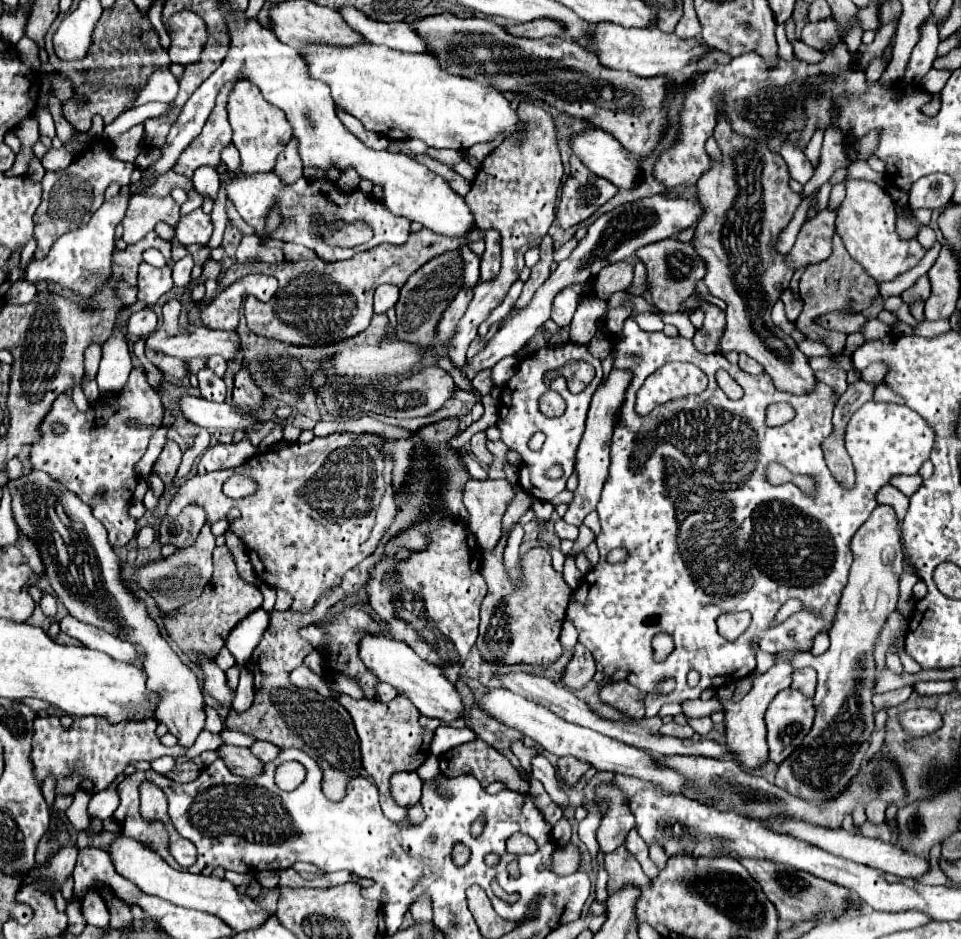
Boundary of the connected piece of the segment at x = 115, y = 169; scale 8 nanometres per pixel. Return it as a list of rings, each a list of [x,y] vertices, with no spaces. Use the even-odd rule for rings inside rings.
[[[92,143],[82,157],[90,157],[90,159],[74,159],[74,163],[62,171],[48,171],[42,179],[42,203],[34,215],[34,235],[38,239],[38,249],[34,253],[36,259],[46,257],[50,245],[54,245],[54,241],[62,235],[68,233],[68,225],[72,223],[74,227],[80,227],[80,221],[90,221],[92,211],[96,211],[102,203],[104,203],[104,191],[108,189],[110,183],[120,183],[120,185],[128,185],[130,183],[130,175],[134,171],[132,165],[118,161],[112,157],[110,147],[106,143]],[[60,177],[64,177],[64,191],[62,191],[62,183]]]

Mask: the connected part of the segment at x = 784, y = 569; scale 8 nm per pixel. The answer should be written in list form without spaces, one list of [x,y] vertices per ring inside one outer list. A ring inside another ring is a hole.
[[[630,317],[624,325],[624,339],[616,343],[614,367],[634,371],[634,379],[616,419],[610,475],[596,507],[602,525],[602,531],[596,537],[600,563],[590,573],[586,573],[584,583],[574,591],[568,605],[568,617],[580,633],[578,643],[582,643],[592,653],[592,657],[604,665],[606,679],[600,683],[600,687],[606,683],[628,681],[642,689],[646,693],[646,717],[658,715],[664,703],[698,699],[706,687],[730,685],[750,675],[756,667],[756,653],[750,647],[752,637],[760,639],[760,651],[764,653],[782,653],[782,649],[794,649],[794,645],[802,645],[802,651],[810,651],[814,637],[818,633],[828,633],[834,623],[836,607],[840,603],[842,589],[848,583],[848,571],[852,565],[852,551],[848,543],[878,505],[876,493],[888,485],[894,475],[916,475],[920,465],[928,461],[936,437],[934,429],[906,405],[900,407],[894,403],[876,401],[864,403],[852,415],[846,431],[846,449],[854,463],[856,485],[852,489],[842,489],[842,485],[826,467],[820,447],[822,439],[832,433],[832,411],[838,403],[834,389],[818,381],[818,389],[814,389],[814,393],[792,395],[774,389],[774,383],[766,373],[748,375],[738,365],[728,363],[728,359],[720,353],[698,353],[692,339],[664,335],[662,345],[658,345],[658,341],[650,345],[650,337],[654,337],[654,333],[642,331]],[[646,353],[658,353],[658,367],[668,361],[694,363],[710,379],[708,389],[696,397],[668,401],[648,415],[638,415],[634,409],[634,395],[648,377]],[[718,369],[726,369],[744,389],[742,399],[730,401],[724,395],[714,377]],[[774,401],[790,403],[796,409],[796,417],[782,427],[768,427],[764,423],[764,411]],[[772,461],[782,463],[794,475],[812,475],[816,493],[806,495],[794,483],[780,487],[768,485],[764,479],[764,469]],[[616,547],[624,547],[628,557],[622,563],[608,565],[606,553]],[[792,597],[800,599],[808,609],[818,609],[818,613],[800,611],[788,617],[784,623],[776,623],[774,617],[778,609]],[[734,611],[750,611],[752,623],[738,639],[726,641],[716,629],[716,619],[722,613]],[[662,631],[674,637],[676,649],[666,661],[656,663],[650,641],[656,633]],[[788,631],[794,631],[794,637],[790,637]],[[690,669],[700,673],[700,683],[696,687],[688,687],[686,683],[686,673]],[[664,679],[676,681],[676,689],[666,695],[658,693],[656,689],[656,685]]]

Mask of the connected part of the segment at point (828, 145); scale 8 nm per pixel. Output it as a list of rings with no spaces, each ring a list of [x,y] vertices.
[[[830,125],[830,129],[824,133],[820,165],[816,167],[814,177],[804,185],[802,195],[810,196],[813,191],[820,189],[820,185],[824,185],[832,177],[836,169],[846,167],[848,163],[850,163],[850,153],[846,151],[846,141],[842,139],[842,131],[838,129],[838,125]]]

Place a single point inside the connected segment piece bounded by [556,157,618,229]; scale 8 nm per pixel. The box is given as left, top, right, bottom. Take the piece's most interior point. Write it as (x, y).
(582, 193)

